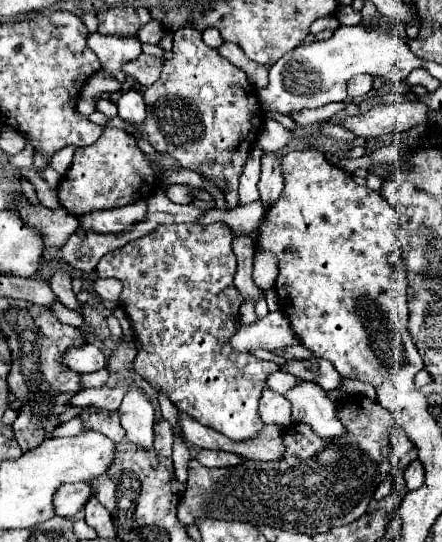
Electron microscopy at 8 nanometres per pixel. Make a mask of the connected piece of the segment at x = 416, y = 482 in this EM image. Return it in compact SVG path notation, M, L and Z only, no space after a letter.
M416 459L406 469L406 485L408 489L418 489L422 483L424 483L424 471L422 471L422 463L418 463Z

